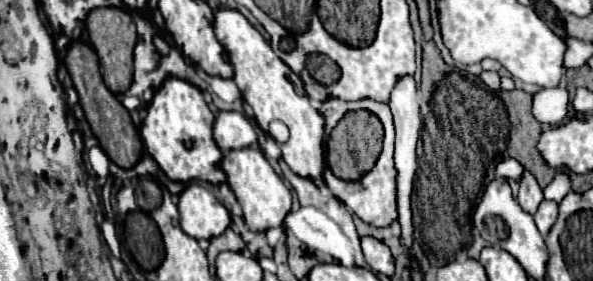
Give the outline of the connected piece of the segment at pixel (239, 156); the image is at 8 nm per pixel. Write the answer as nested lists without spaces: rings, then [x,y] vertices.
[[[248,147],[228,151],[222,159],[222,169],[228,177],[228,185],[232,187],[238,203],[242,205],[244,221],[250,231],[266,231],[272,227],[280,227],[284,223],[284,217],[290,211],[292,195],[260,149]]]

